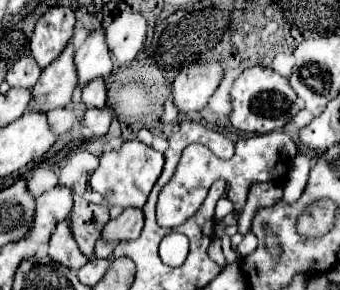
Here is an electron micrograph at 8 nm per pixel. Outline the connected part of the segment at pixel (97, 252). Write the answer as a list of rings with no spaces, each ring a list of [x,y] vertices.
[[[102,236],[96,241],[96,246],[94,250],[94,257],[95,258],[107,258],[113,252],[113,249],[118,245],[118,243],[111,242],[105,243],[103,241]]]

